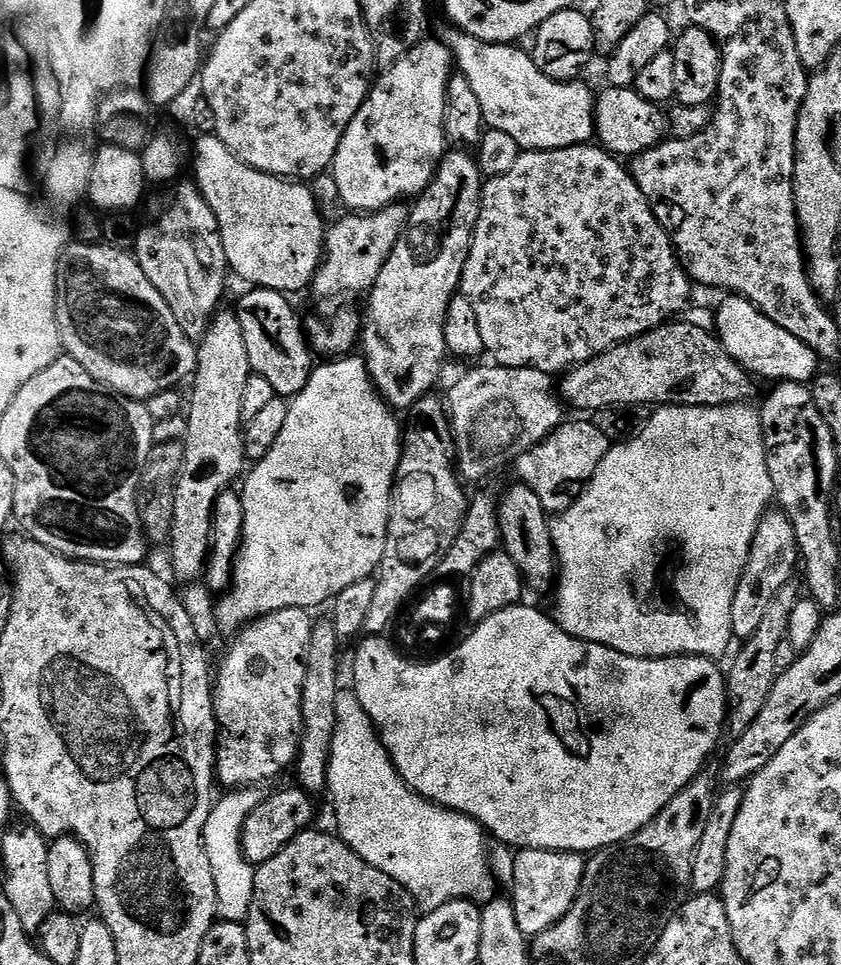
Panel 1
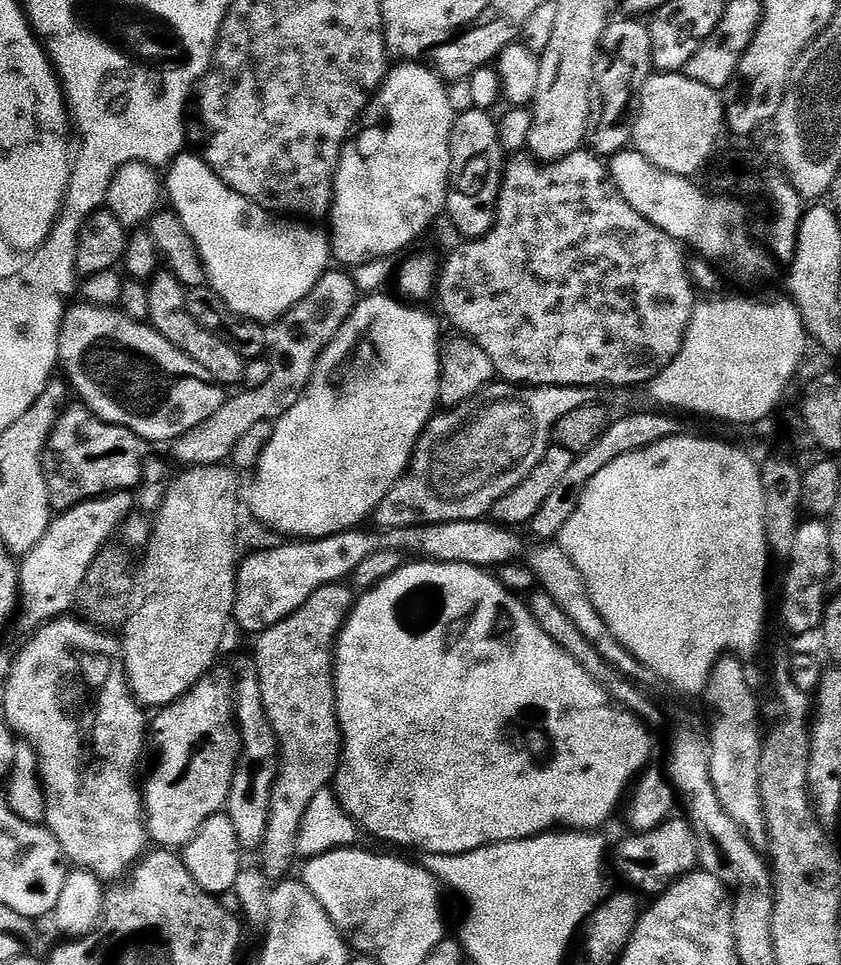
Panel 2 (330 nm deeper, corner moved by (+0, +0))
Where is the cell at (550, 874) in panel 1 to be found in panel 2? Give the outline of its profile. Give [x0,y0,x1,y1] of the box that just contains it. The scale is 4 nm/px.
[616,818,698,898]

